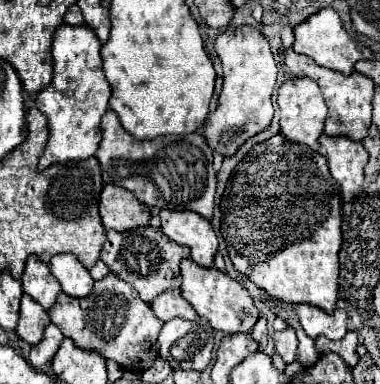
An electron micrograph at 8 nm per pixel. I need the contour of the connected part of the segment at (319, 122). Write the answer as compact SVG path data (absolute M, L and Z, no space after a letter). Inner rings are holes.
M303 77L287 79L277 91L277 105L281 117L281 133L293 143L303 143L313 151L317 151L319 147L317 139L323 133L323 123L327 117L327 105L323 101L323 93L319 91L319 85L313 79L303 79Z

